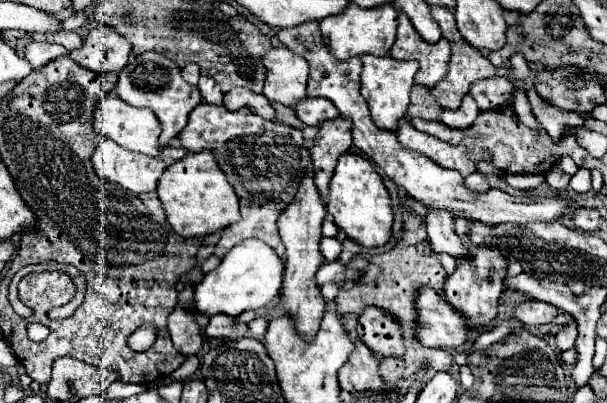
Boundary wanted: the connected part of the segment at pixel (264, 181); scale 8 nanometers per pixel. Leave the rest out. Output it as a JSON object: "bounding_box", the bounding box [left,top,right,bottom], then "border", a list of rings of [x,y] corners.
{"bounding_box":[179,102,311,260],"border":[[[201,102],[191,114],[189,124],[181,130],[179,142],[189,152],[211,150],[219,168],[225,172],[229,184],[241,200],[239,224],[227,226],[221,232],[221,240],[215,248],[215,256],[223,258],[233,246],[247,238],[259,238],[269,244],[281,260],[285,260],[285,248],[277,232],[277,218],[293,202],[297,188],[311,164],[309,150],[303,146],[301,130],[263,120],[251,110],[227,110],[225,106],[211,106]]]}

